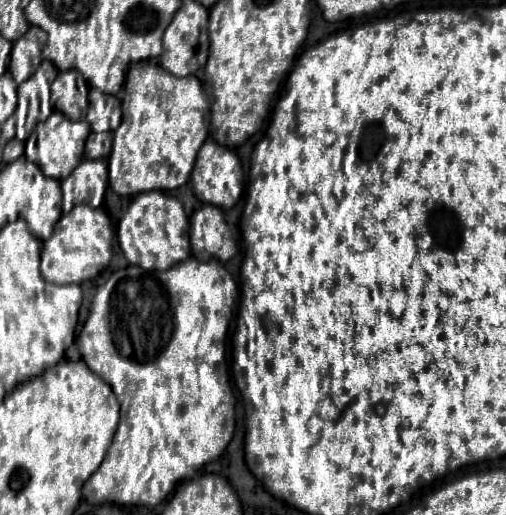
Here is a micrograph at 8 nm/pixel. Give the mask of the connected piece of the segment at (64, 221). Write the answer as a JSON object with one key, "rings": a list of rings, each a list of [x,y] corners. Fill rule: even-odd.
{"rings":[[[87,203],[75,207],[59,219],[51,239],[43,243],[41,275],[49,283],[83,283],[97,277],[109,265],[112,257],[114,225],[102,207],[92,208]]]}

